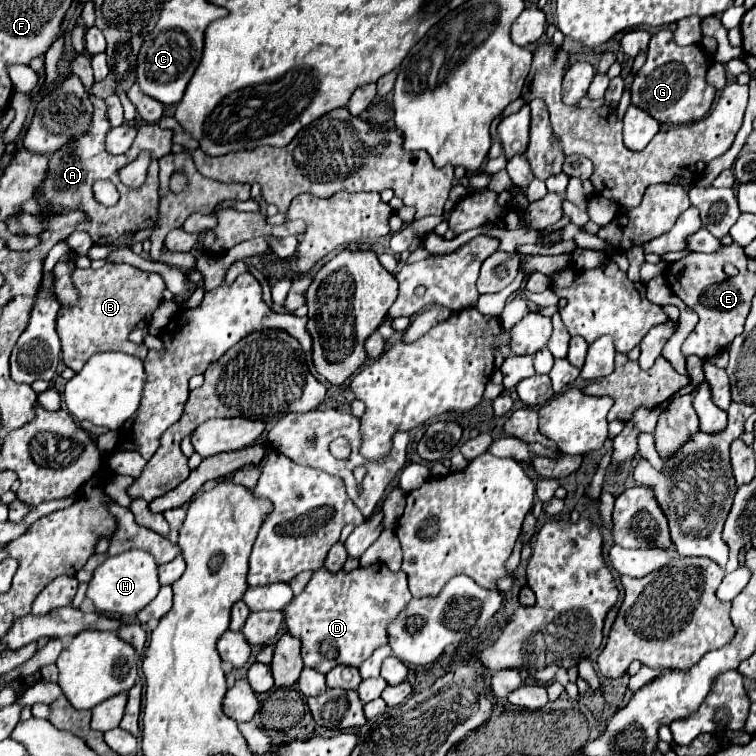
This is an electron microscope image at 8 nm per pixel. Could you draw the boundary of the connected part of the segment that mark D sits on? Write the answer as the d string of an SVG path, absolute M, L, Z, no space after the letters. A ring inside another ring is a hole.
M383 563L357 567L351 573L329 573L325 569L319 569L313 573L305 591L301 595L295 595L291 605L285 607L287 631L301 639L301 657L307 667L319 669L321 673L329 673L337 665L359 667L379 645L387 643L387 625L395 621L395 617L407 607L411 599L413 597L407 587L407 573L391 571Z

